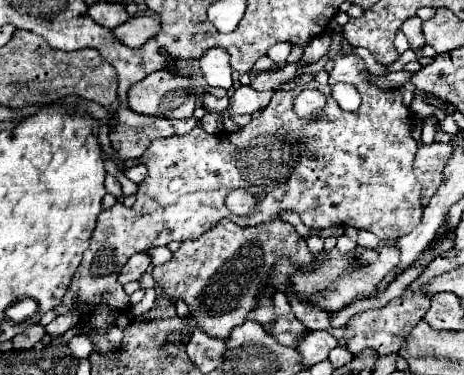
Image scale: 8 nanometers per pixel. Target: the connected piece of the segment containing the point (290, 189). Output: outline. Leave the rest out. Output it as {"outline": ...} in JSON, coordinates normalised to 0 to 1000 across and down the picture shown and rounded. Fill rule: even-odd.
{"outline":[[[713,83],[713,136],[709,157],[718,157],[718,184],[709,195],[709,221],[688,227],[675,216],[675,237],[692,243],[705,259],[705,280],[688,312],[640,312],[631,296],[631,264],[644,253],[653,232],[640,232],[631,243],[593,243],[584,259],[584,275],[563,296],[554,317],[541,317],[537,333],[519,339],[511,355],[472,355],[455,360],[442,355],[429,333],[390,360],[390,365],[351,365],[334,371],[317,408],[300,419],[300,429],[321,451],[317,477],[297,499],[293,536],[287,552],[269,552],[265,541],[248,541],[239,557],[218,563],[209,584],[209,605],[196,627],[196,653],[183,669],[153,765],[144,776],[144,824],[170,824],[175,856],[170,872],[179,872],[179,888],[200,904],[200,920],[218,931],[226,952],[248,957],[252,936],[235,931],[231,915],[231,877],[244,867],[244,851],[252,840],[274,835],[278,824],[278,787],[265,776],[265,760],[256,760],[252,739],[261,712],[274,701],[274,691],[287,675],[317,669],[325,659],[356,659],[364,643],[399,643],[399,637],[425,637],[442,616],[459,611],[481,579],[498,584],[502,595],[519,605],[545,605],[563,595],[580,595],[588,584],[601,584],[606,557],[631,557],[644,568],[649,589],[666,611],[705,611],[722,600],[765,605],[765,611],[791,611],[808,621],[813,632],[834,632],[834,621],[847,621],[860,611],[860,621],[881,621],[894,611],[907,589],[907,541],[903,541],[903,483],[894,483],[890,467],[890,419],[899,408],[899,376],[890,371],[890,333],[894,307],[886,291],[869,275],[869,259],[860,237],[817,237],[808,221],[800,221],[787,163],[774,147],[731,147],[735,131],[735,93]],[[718,221],[756,221],[778,248],[778,285],[769,296],[739,296],[726,269],[713,259],[713,227]],[[502,504],[541,504],[541,515],[554,525],[558,552],[537,573],[506,573],[485,552],[489,515]]]}

